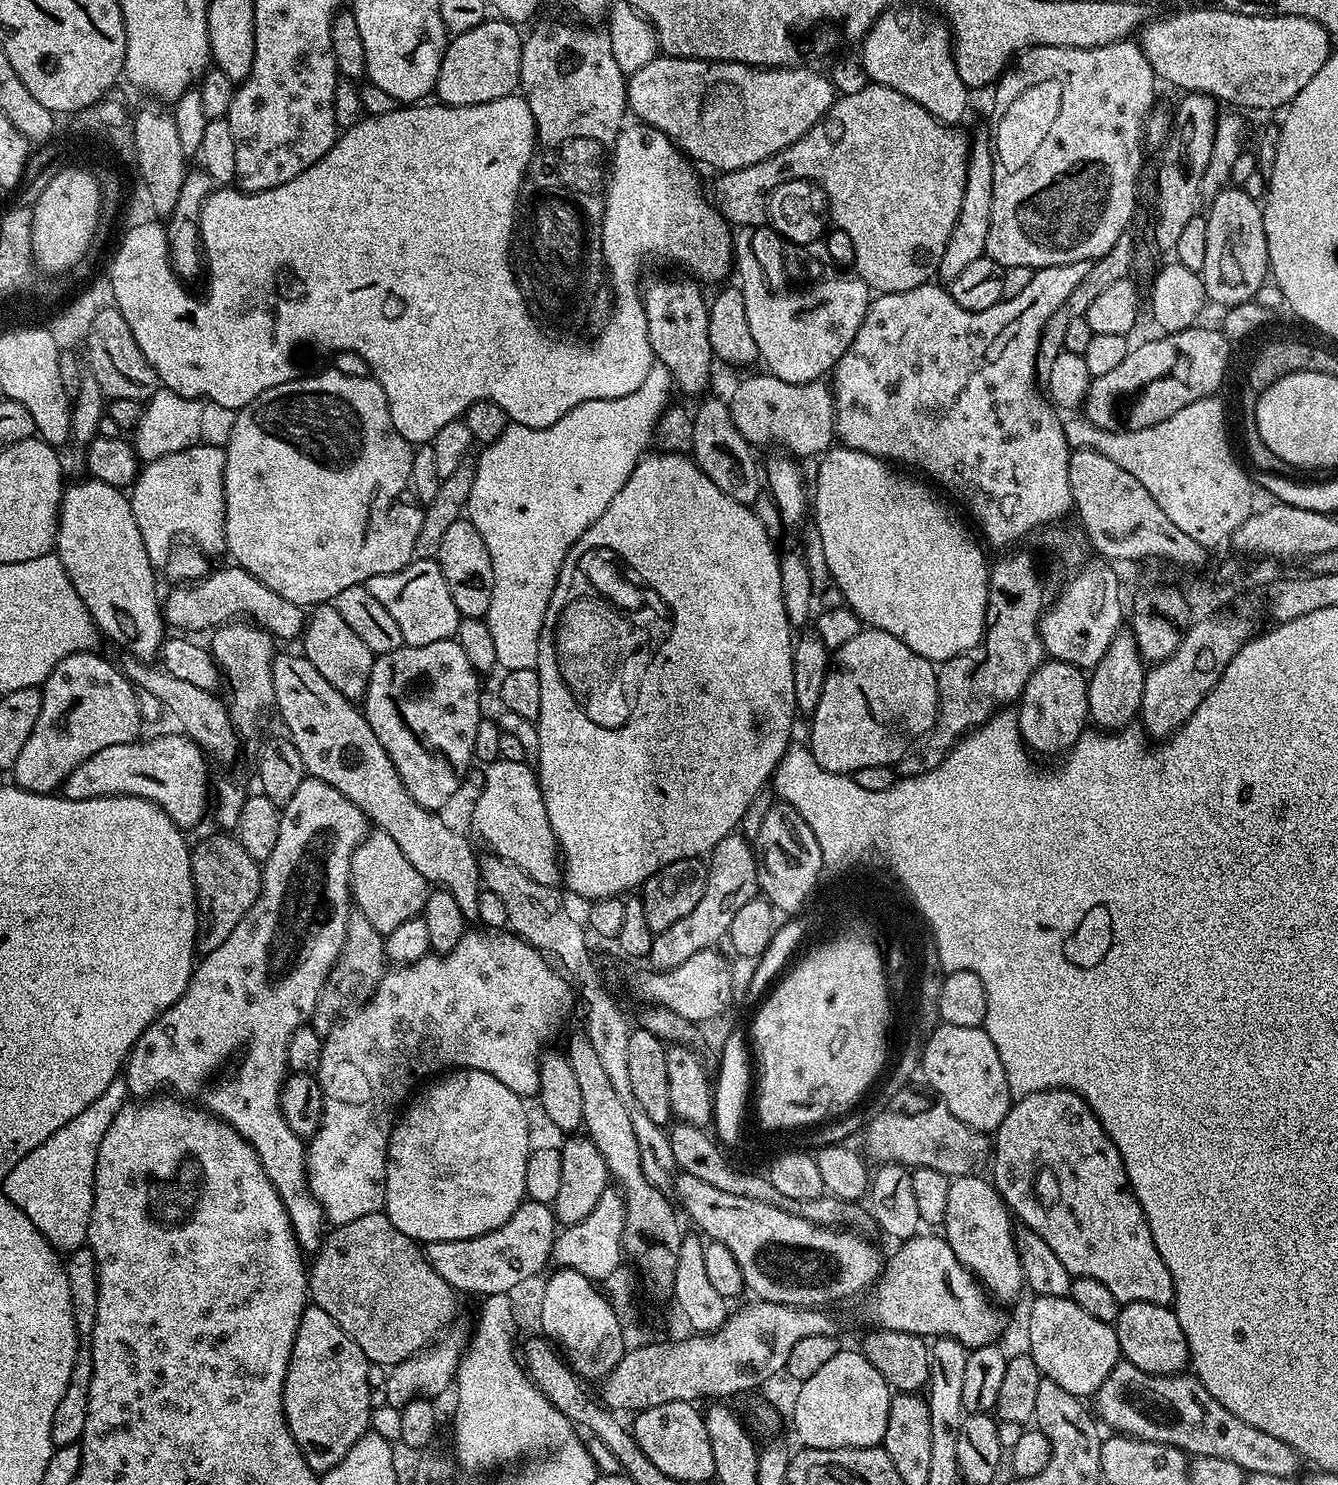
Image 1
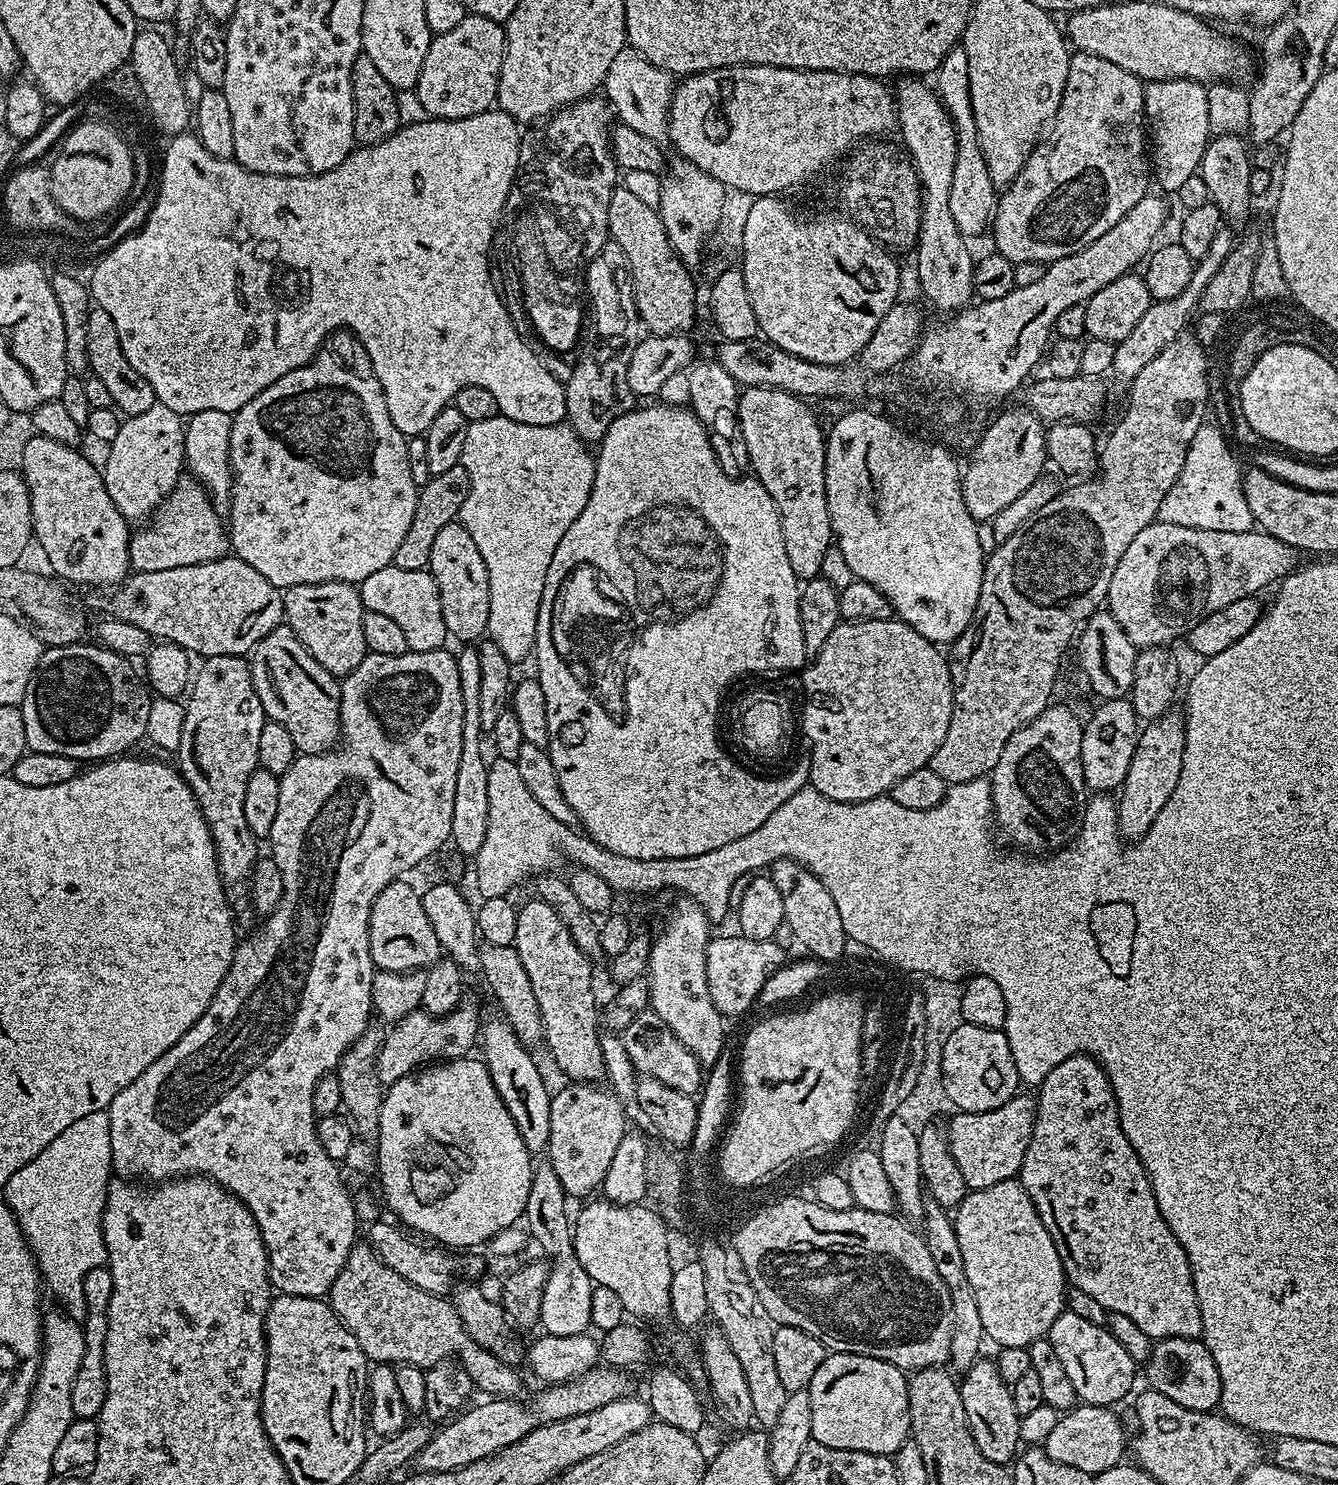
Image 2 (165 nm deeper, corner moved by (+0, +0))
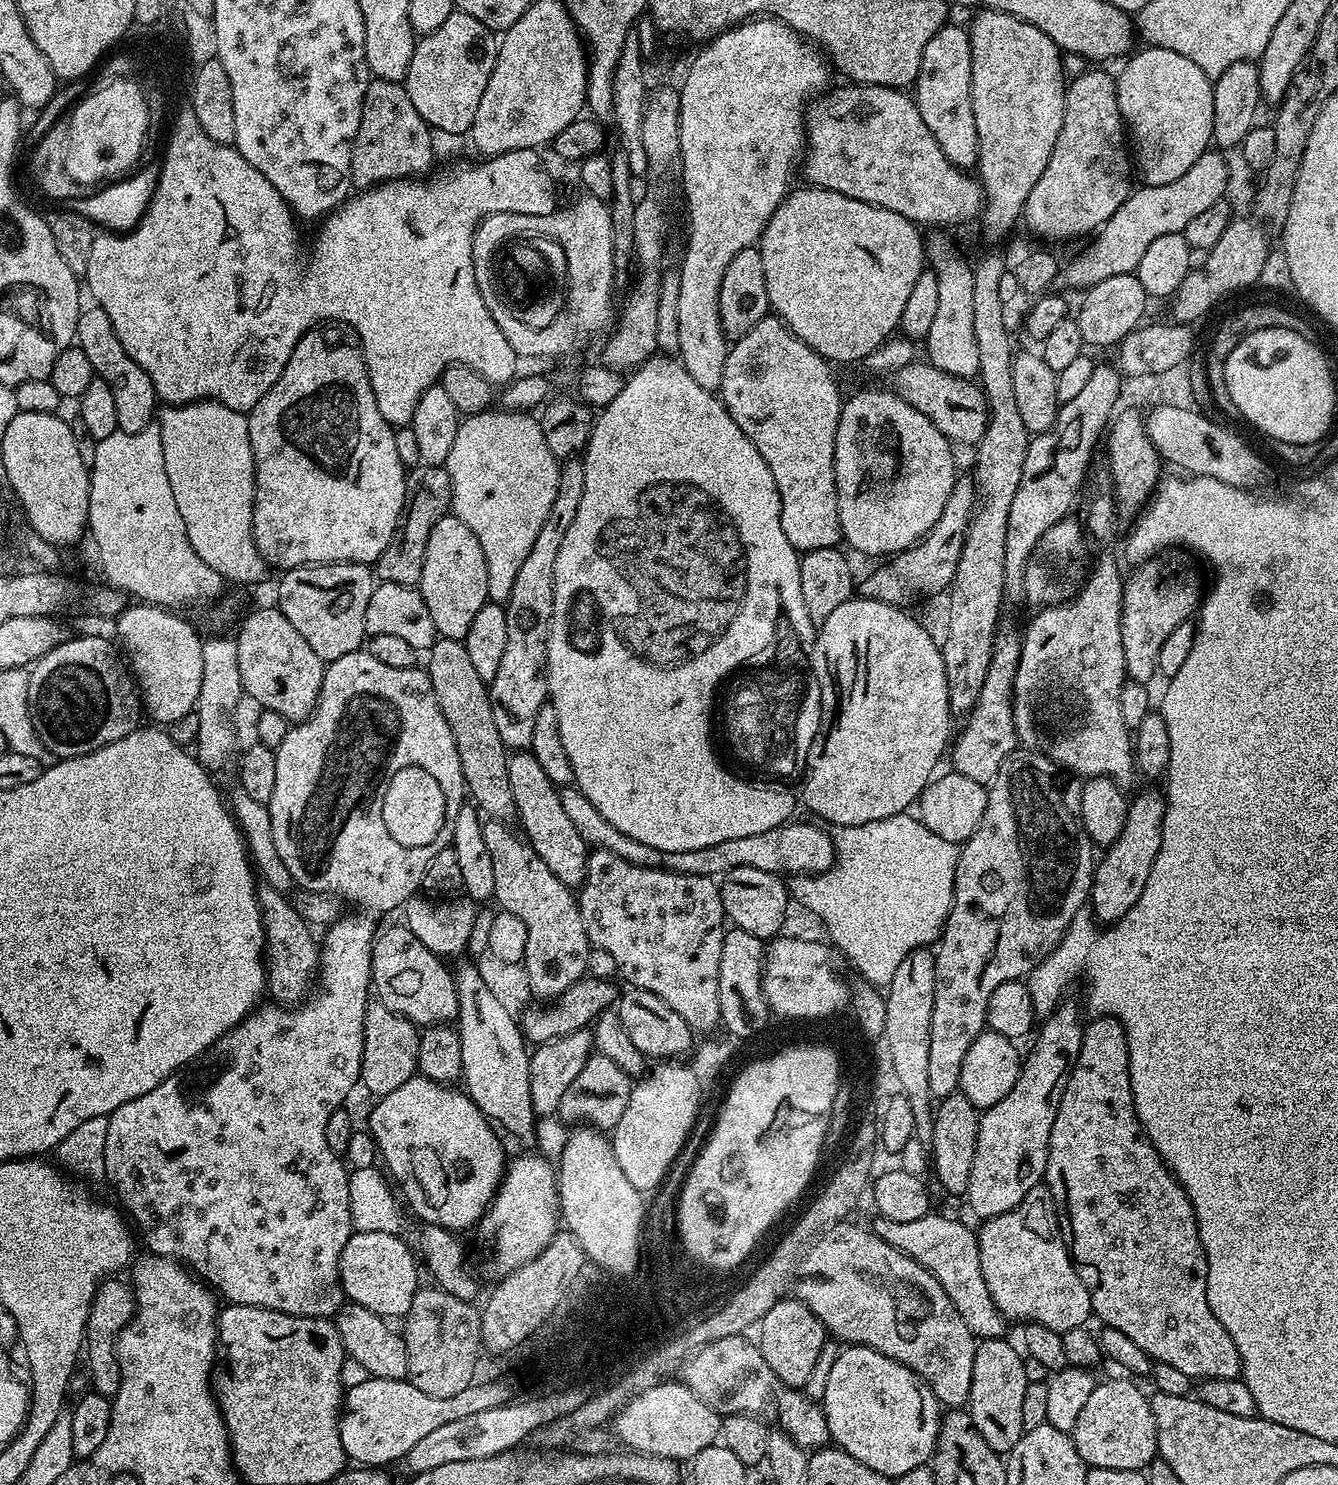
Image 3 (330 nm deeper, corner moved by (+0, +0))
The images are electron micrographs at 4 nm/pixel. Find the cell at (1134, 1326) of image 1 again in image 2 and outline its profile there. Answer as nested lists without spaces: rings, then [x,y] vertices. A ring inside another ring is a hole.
[[[1166,1338],[1153,1343],[1149,1354],[1147,1387],[1158,1394],[1166,1394],[1170,1402],[1178,1402],[1178,1406],[1186,1406],[1186,1410],[1195,1412],[1211,1412],[1219,1409],[1222,1398],[1222,1378],[1218,1378],[1218,1366],[1214,1366],[1214,1358],[1210,1358],[1210,1350],[1206,1350],[1203,1339]]]

